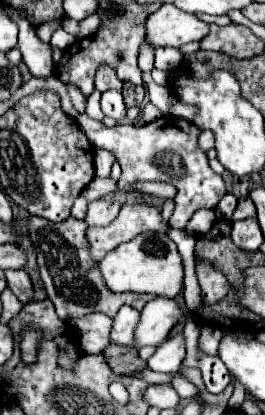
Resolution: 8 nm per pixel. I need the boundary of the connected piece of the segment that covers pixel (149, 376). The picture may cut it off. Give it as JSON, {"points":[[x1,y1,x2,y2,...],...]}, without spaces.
{"points":[[144,367,140,373,136,373,138,379,144,379,146,383,170,383,170,373,156,373,150,367]]}

